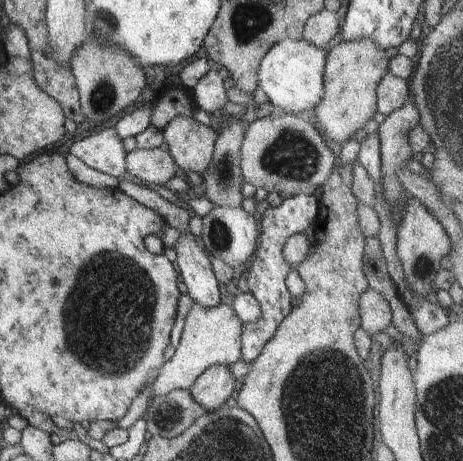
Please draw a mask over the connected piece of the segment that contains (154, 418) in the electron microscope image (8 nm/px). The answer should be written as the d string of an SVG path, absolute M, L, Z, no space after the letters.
M178 389L164 396L151 397L144 418L150 436L166 439L180 436L193 422L207 411L192 398L190 390Z

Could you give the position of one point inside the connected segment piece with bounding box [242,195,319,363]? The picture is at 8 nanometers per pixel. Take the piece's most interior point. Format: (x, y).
(268, 269)

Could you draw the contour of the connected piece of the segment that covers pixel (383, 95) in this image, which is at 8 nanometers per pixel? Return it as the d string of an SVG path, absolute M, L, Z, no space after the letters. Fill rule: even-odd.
M390 71L382 77L377 94L377 112L388 116L392 112L400 110L409 99L408 82L394 76Z

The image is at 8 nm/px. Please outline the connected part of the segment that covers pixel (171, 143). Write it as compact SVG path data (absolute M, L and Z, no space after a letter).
M176 116L165 126L163 134L178 167L202 175L212 162L218 132L194 117Z

